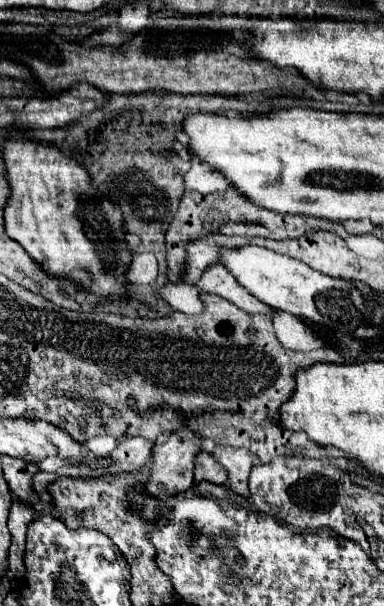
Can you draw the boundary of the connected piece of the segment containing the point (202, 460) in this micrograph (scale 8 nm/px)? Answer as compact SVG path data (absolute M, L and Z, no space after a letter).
M201 452L197 458L195 458L195 484L199 482L213 482L213 484L225 484L227 476L225 476L225 470L213 460L211 454L207 452Z

